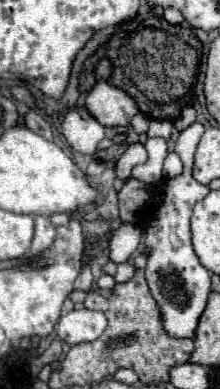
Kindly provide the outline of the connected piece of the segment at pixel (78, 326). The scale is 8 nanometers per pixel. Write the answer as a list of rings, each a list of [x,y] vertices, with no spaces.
[[[76,308],[58,320],[56,334],[68,344],[82,344],[96,340],[106,330],[106,326],[108,322],[102,312]]]

